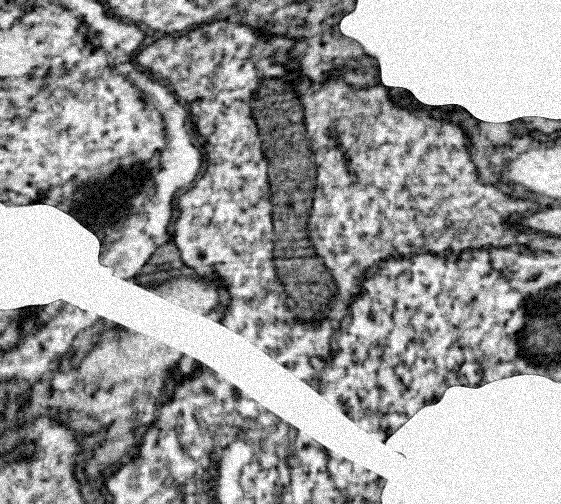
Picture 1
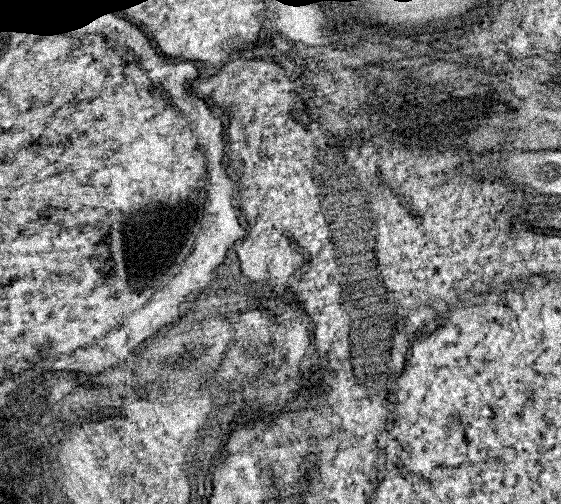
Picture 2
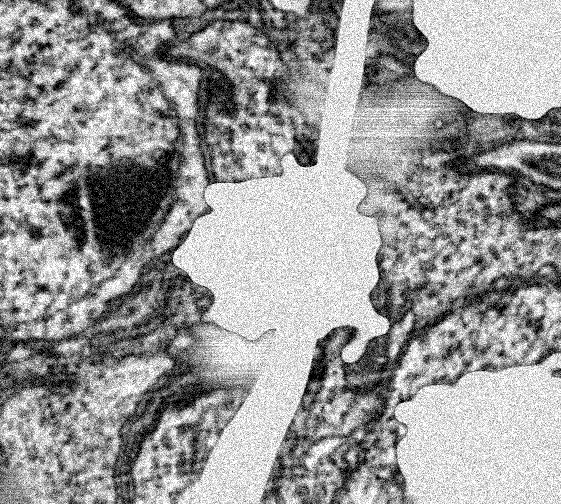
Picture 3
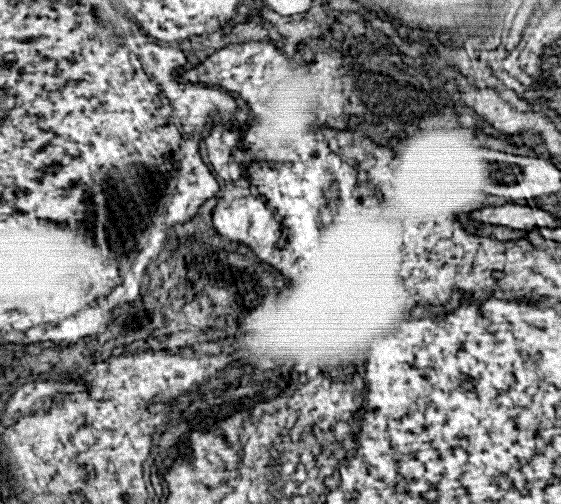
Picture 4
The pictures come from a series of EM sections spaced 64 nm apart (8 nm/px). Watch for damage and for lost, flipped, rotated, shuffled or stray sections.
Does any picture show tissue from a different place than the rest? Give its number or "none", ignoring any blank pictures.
none

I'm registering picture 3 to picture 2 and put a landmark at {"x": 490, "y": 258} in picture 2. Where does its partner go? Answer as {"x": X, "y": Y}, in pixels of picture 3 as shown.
{"x": 506, "y": 246}

